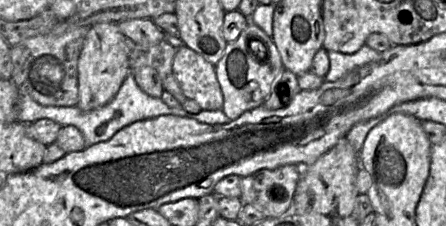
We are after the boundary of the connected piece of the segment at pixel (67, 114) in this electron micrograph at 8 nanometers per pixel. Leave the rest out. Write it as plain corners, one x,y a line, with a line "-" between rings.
133,72
127,75
117,94
109,103
94,110
82,111
76,106
42,106
24,94
20,94
17,107
17,120
25,124
31,124
37,120
47,118
57,122
61,126
76,126
83,135
85,148
109,140
120,129
134,122
161,115
188,117
200,123
207,124
226,124
230,121
222,109
214,111
201,110
198,114
191,114
182,107
172,108
167,106
161,98
152,97
143,92
137,85

